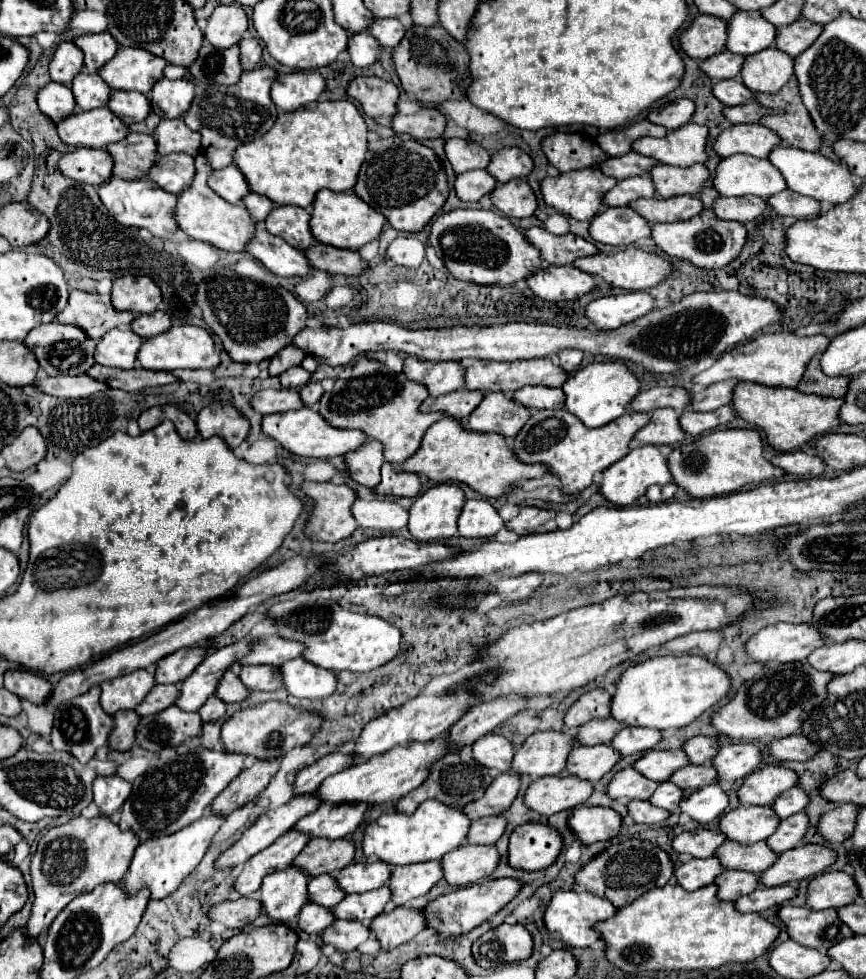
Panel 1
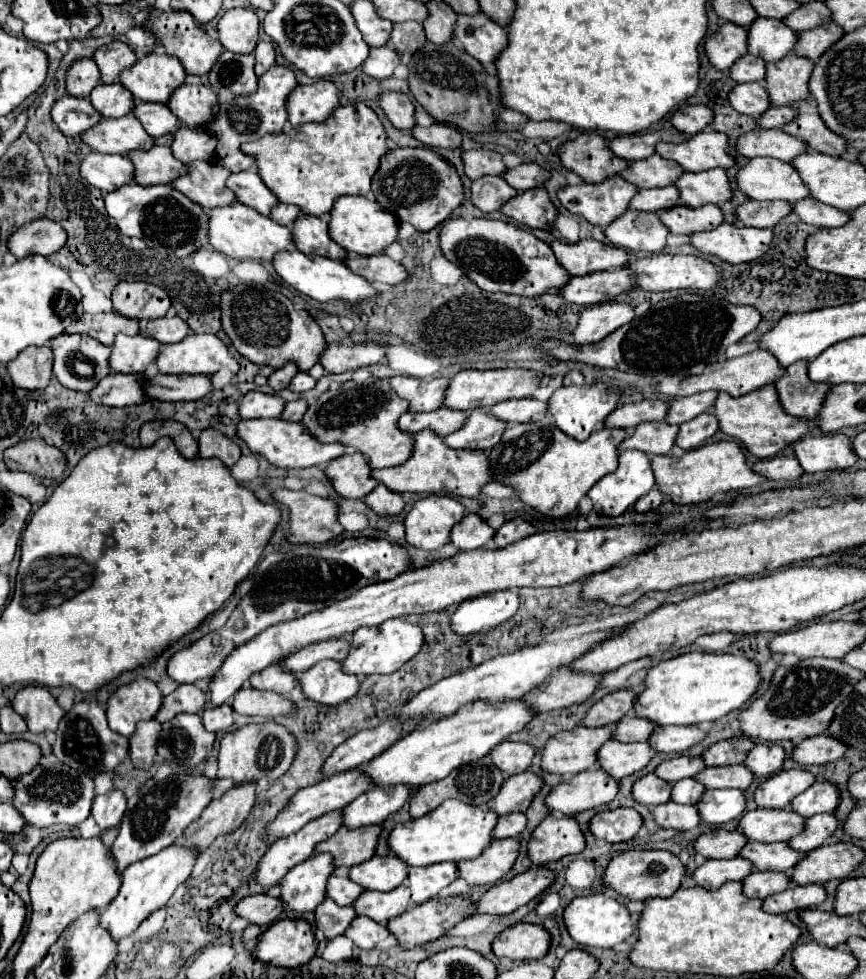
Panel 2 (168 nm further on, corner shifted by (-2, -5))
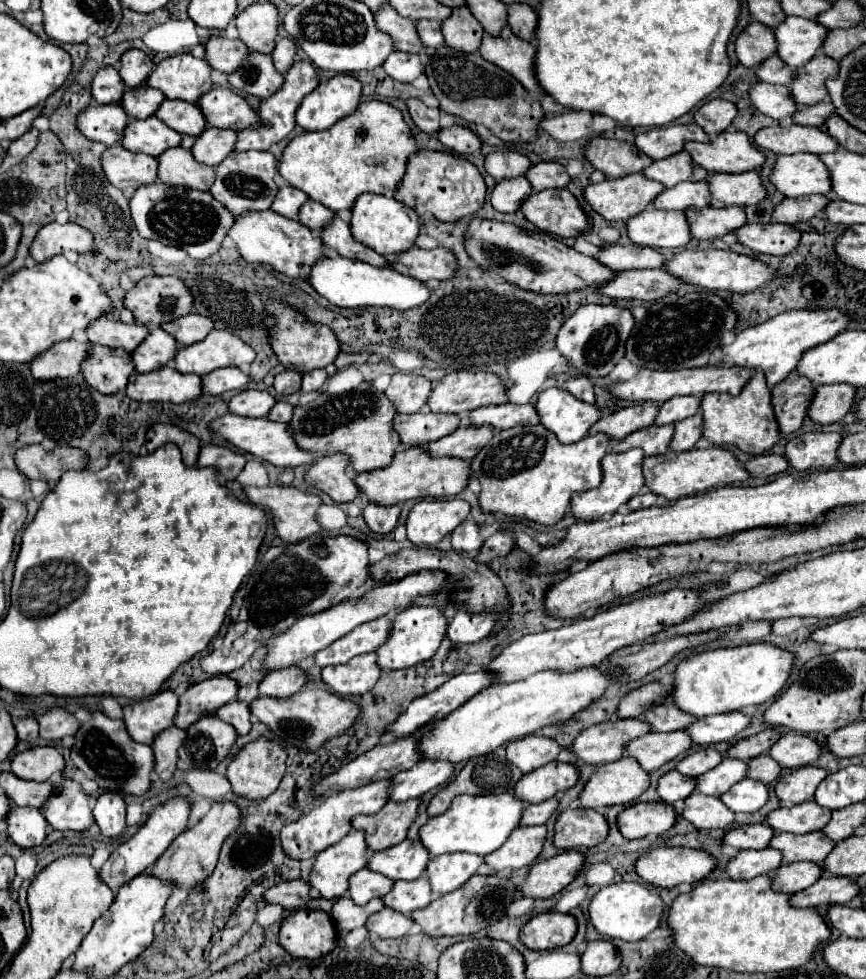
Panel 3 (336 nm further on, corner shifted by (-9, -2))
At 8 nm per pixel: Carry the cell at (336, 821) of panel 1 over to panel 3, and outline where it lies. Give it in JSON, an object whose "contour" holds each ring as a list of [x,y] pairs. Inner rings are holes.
{"contour":[[[423,759],[409,771],[401,771],[393,777],[393,787],[389,799],[407,801],[425,795],[433,787],[439,787],[451,779],[455,763],[449,761],[431,761]]]}

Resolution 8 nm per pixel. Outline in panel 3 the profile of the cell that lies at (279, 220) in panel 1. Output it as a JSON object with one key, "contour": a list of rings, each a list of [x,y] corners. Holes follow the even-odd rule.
{"contour":[[[335,217],[325,229],[323,229],[323,235],[321,235],[325,247],[329,249],[335,249],[341,257],[349,257],[349,259],[359,259],[359,261],[365,261],[369,265],[375,265],[375,267],[389,267],[389,259],[375,253],[373,249],[365,247],[363,243],[355,241],[353,235],[351,235],[351,227],[349,223],[341,221],[339,217]]]}

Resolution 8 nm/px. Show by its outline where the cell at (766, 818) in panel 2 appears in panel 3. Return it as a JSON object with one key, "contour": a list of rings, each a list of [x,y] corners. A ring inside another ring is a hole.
{"contour":[[[805,801],[793,807],[781,807],[777,811],[771,811],[767,815],[767,821],[775,831],[813,833],[829,823],[831,813],[831,809],[819,807],[815,801]]]}

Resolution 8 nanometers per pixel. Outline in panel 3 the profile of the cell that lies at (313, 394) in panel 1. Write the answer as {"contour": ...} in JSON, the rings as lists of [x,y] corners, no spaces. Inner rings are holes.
{"contour":[[[275,403],[275,407],[271,407],[271,411],[267,413],[267,419],[277,423],[287,423],[291,415],[293,415],[293,407],[289,403]]]}

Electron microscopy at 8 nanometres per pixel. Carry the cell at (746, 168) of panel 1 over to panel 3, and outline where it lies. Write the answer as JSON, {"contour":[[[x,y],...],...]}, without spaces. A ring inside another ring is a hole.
{"contour":[[[813,153],[779,155],[771,183],[785,197],[799,197],[799,193],[827,195],[831,191],[831,175],[827,175],[827,167],[821,163],[819,155]]]}

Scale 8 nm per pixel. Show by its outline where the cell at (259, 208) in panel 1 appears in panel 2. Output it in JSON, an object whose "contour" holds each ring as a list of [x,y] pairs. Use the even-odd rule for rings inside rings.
{"contour":[[[276,204],[276,206],[272,208],[270,218],[272,218],[274,222],[280,222],[280,224],[292,228],[292,222],[294,222],[300,214],[302,214],[302,210],[300,210],[298,206],[292,206],[292,204]]]}

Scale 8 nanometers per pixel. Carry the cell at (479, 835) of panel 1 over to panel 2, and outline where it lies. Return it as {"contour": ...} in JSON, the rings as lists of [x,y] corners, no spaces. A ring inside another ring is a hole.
{"contour":[[[516,812],[516,814],[504,814],[498,816],[496,822],[496,830],[492,830],[492,838],[494,840],[502,840],[502,838],[516,838],[526,826],[526,816]]]}

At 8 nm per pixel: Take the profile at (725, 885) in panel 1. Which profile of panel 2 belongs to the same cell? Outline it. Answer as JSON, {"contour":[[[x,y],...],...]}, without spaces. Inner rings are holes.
{"contour":[[[750,872],[742,880],[742,894],[748,898],[766,898],[790,886],[790,878],[780,872]]]}

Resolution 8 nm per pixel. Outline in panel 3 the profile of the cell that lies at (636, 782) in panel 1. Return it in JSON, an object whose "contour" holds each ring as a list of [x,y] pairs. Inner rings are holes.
{"contour":[[[669,771],[665,773],[661,779],[659,779],[659,797],[673,805],[677,803],[679,799],[687,799],[687,795],[691,795],[695,791],[695,779],[687,777],[687,775],[681,775],[679,771]]]}

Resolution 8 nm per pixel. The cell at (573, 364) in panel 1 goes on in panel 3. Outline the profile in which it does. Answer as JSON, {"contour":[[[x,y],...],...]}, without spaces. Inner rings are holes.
{"contour":[[[573,377],[567,381],[567,391],[577,397],[579,401],[585,401],[585,403],[595,403],[595,395],[593,395],[593,385],[589,383],[587,377]]]}

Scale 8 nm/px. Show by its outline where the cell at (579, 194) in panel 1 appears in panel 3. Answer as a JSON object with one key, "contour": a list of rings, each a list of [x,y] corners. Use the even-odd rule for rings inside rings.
{"contour":[[[641,173],[589,185],[585,199],[607,221],[627,221],[647,209],[665,187]]]}

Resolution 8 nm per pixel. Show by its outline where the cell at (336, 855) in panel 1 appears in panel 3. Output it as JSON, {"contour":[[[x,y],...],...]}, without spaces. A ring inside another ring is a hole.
{"contour":[[[411,799],[403,803],[387,803],[375,815],[357,815],[351,823],[353,829],[361,829],[367,835],[367,847],[373,851],[389,849],[407,837],[407,829],[417,819],[421,799]]]}

